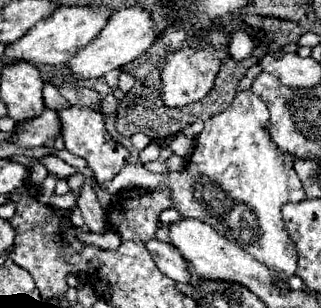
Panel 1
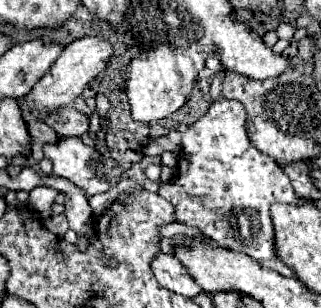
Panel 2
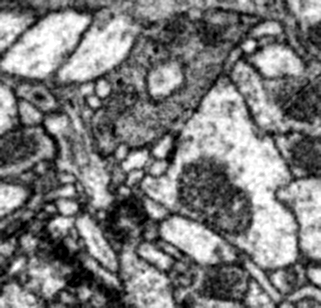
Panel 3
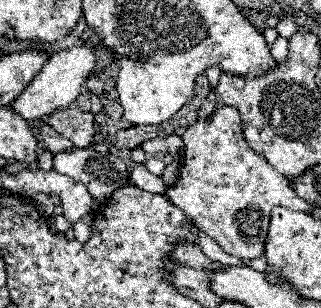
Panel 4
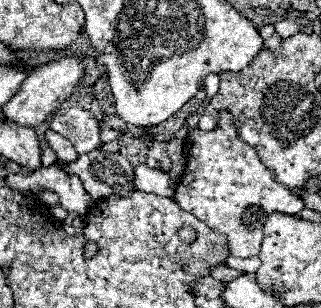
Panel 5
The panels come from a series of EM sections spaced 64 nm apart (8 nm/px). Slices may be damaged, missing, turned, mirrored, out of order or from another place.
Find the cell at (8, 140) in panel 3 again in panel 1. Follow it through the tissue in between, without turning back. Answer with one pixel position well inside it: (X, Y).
(34, 134)

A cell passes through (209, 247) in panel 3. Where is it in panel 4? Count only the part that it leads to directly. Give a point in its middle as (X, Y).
(276, 304)

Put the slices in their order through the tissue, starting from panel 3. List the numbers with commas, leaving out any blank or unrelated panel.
3, 1, 2, 4, 5

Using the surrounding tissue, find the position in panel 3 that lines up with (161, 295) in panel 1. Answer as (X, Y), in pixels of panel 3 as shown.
(165, 299)

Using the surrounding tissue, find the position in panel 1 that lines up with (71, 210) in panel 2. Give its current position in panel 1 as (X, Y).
(81, 189)

